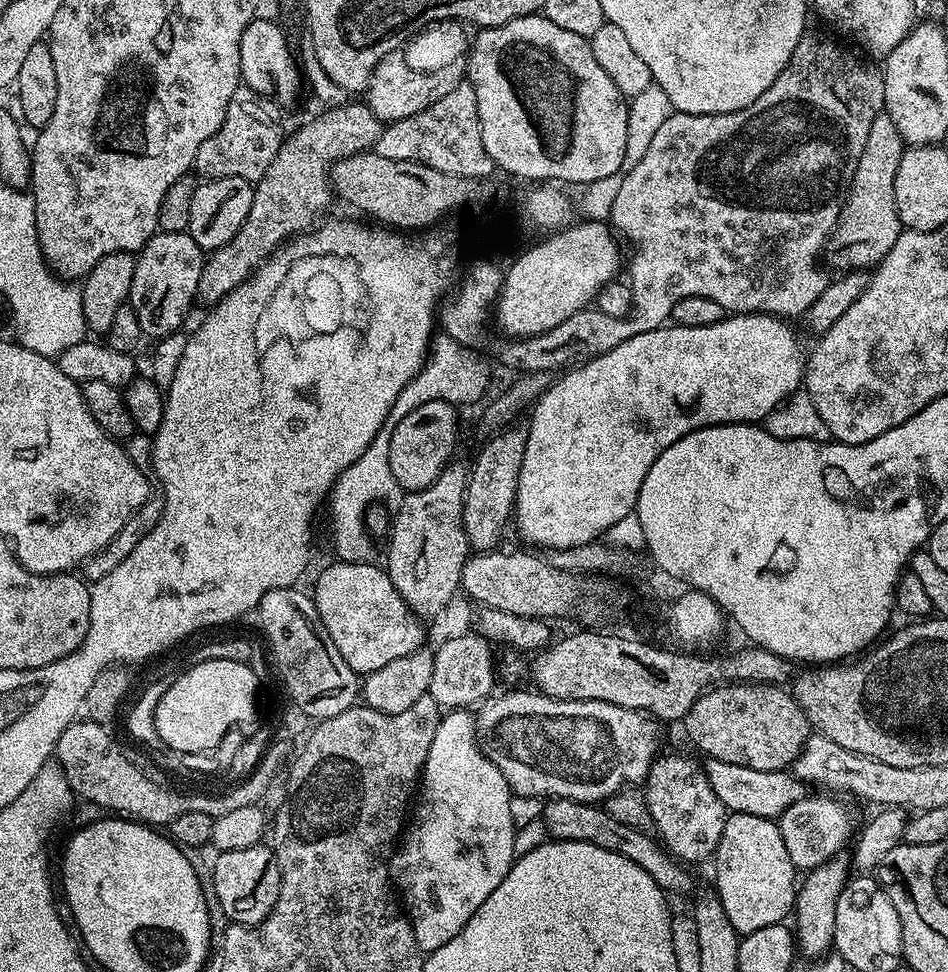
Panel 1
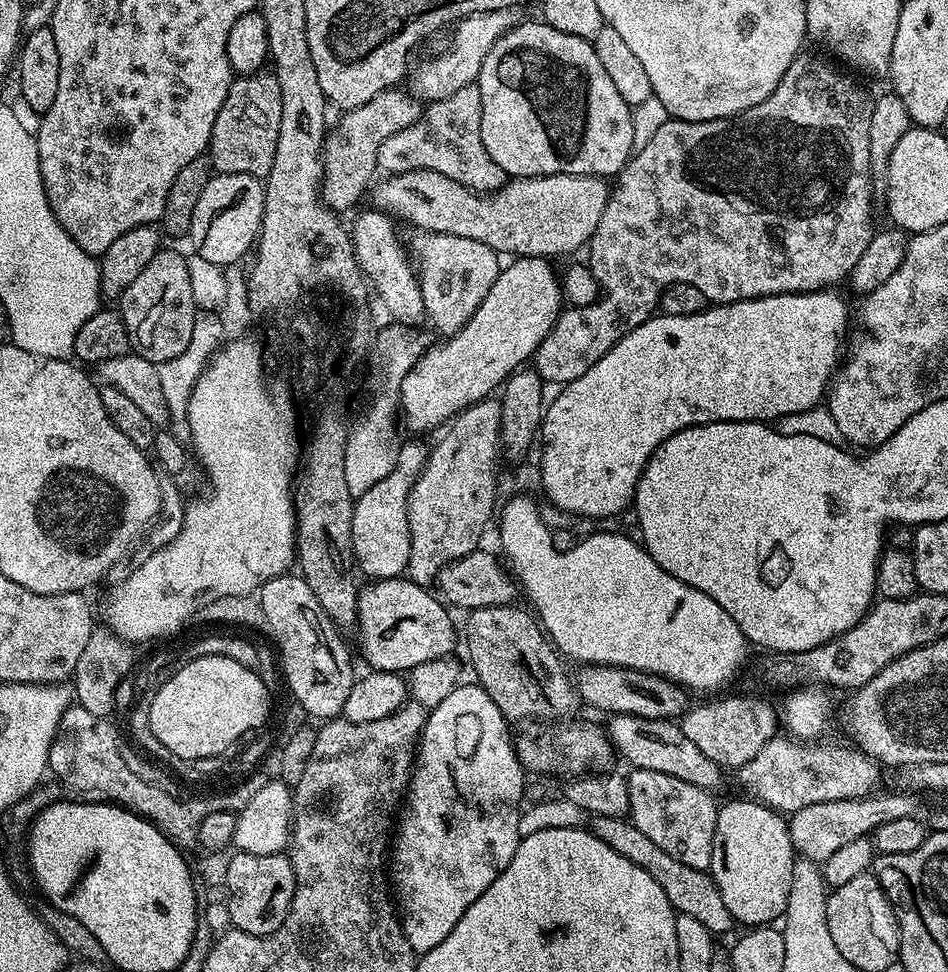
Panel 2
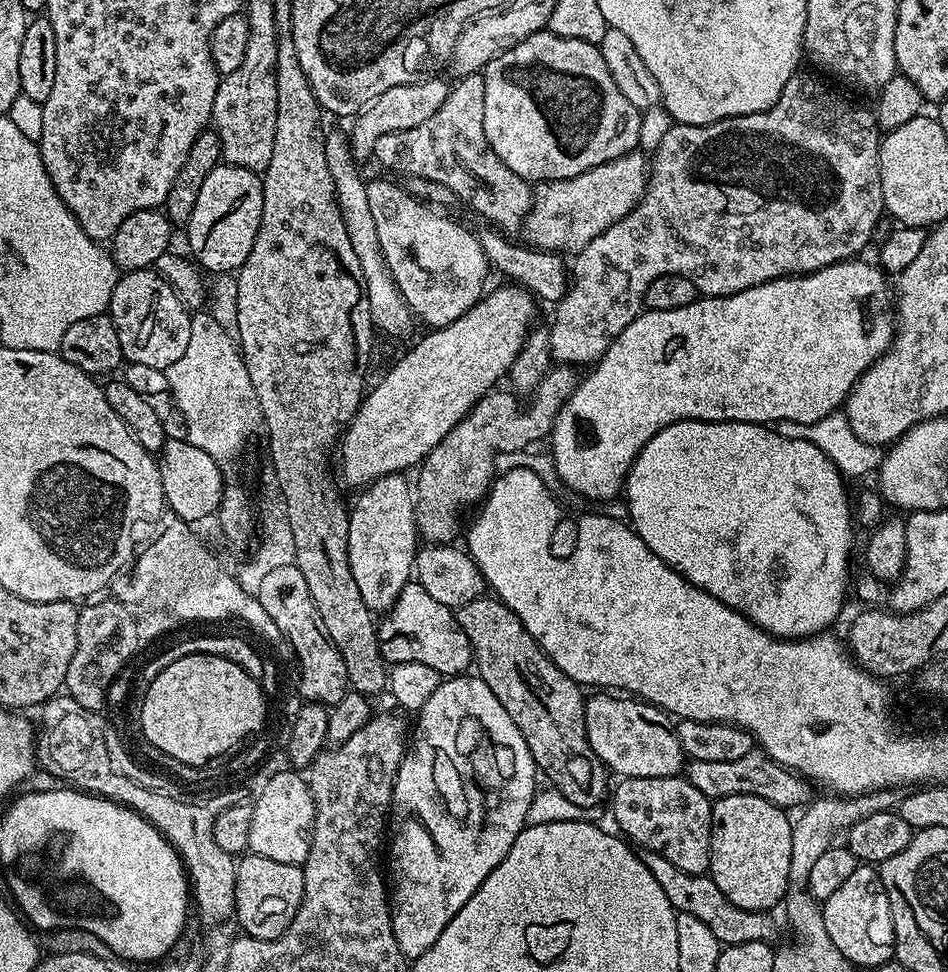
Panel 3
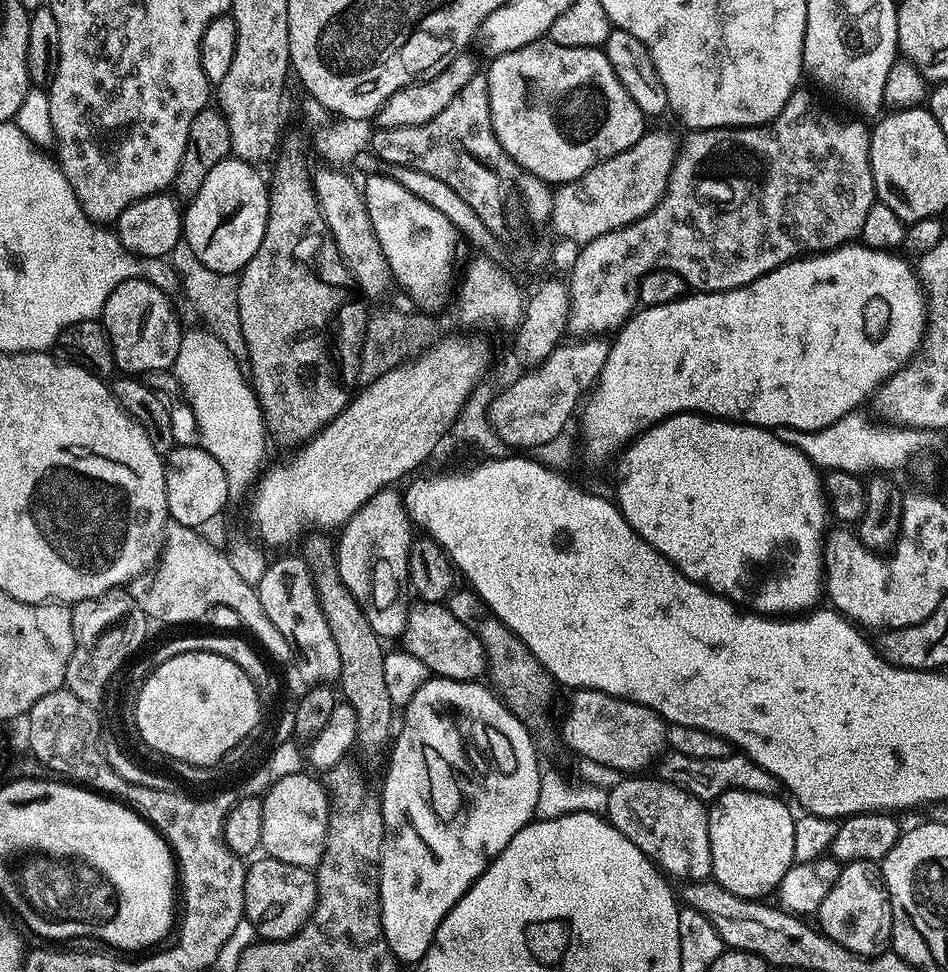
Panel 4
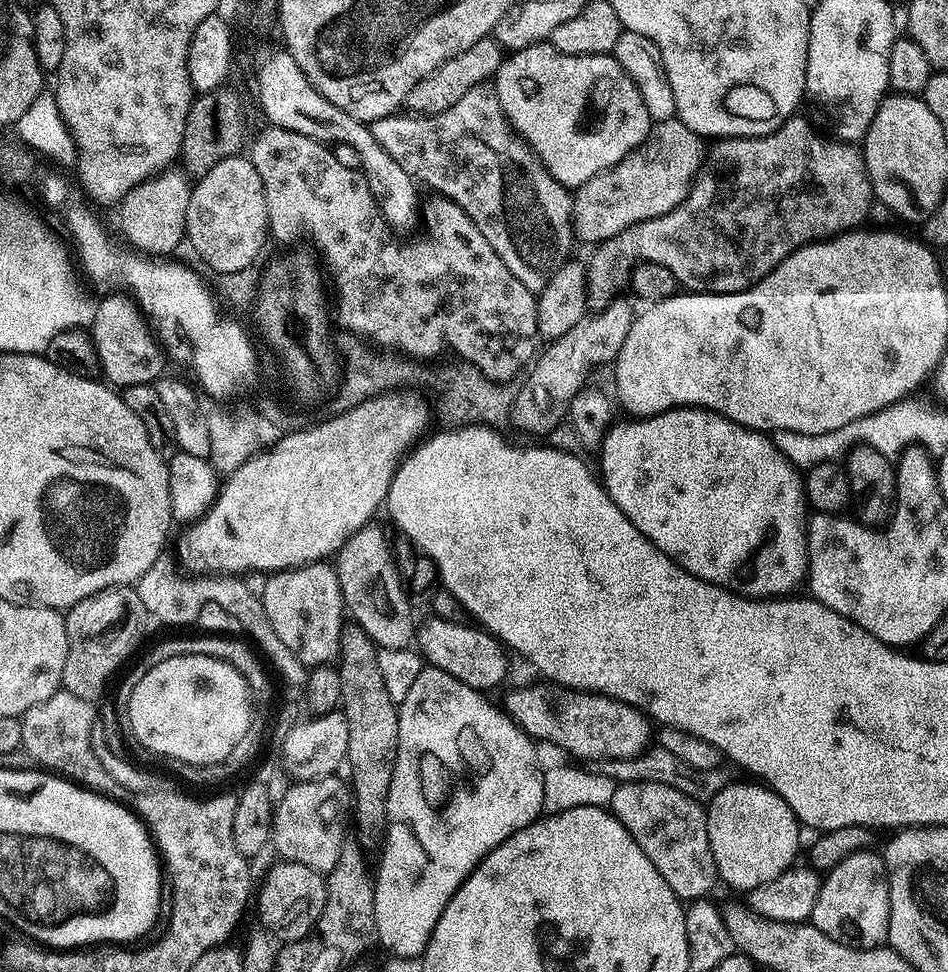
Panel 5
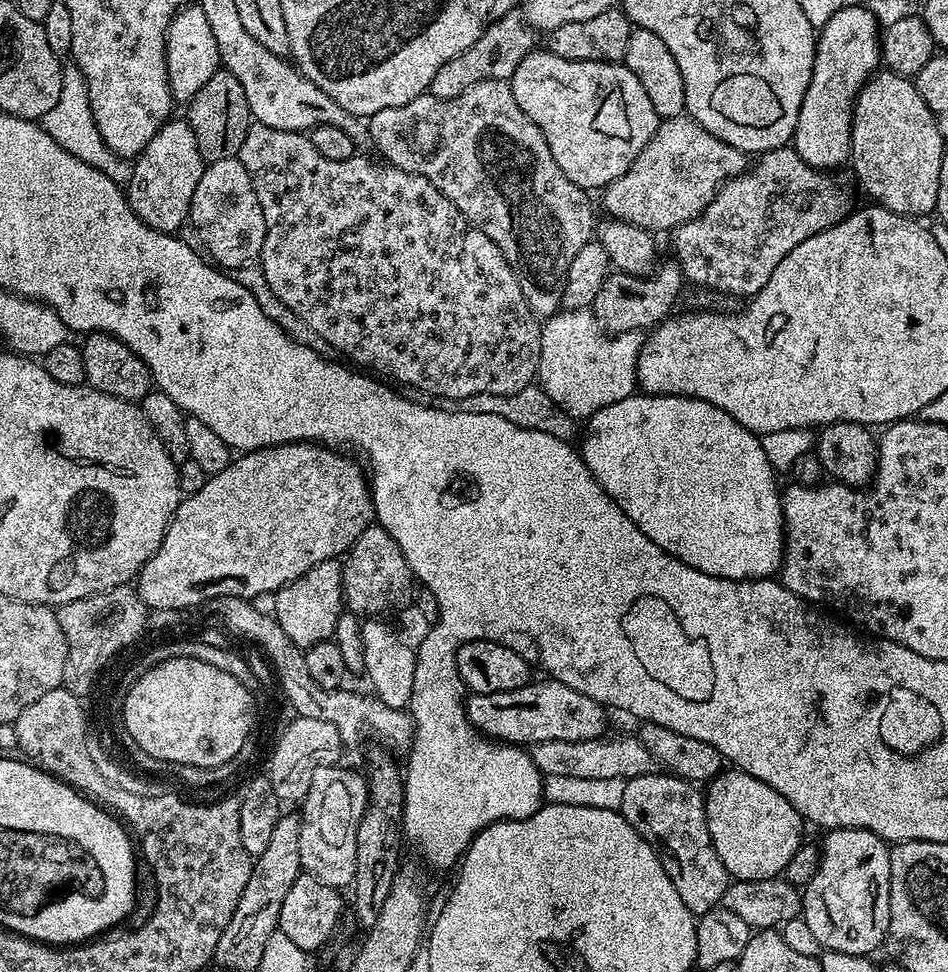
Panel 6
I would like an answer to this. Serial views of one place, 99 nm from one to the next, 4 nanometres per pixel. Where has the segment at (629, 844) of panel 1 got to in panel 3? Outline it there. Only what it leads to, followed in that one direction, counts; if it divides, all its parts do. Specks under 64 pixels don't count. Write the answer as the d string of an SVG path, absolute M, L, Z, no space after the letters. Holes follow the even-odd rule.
M641 851L639 853L641 862L654 874L658 886L662 886L662 891L666 898L670 898L670 906L682 914L690 914L693 918L698 918L714 930L714 938L720 940L721 945L741 944L742 942L758 942L759 940L771 941L772 937L772 920L768 912L747 912L722 894L718 886L712 880L711 875L705 874L686 874L686 870L678 870L674 862L666 862L662 854Z

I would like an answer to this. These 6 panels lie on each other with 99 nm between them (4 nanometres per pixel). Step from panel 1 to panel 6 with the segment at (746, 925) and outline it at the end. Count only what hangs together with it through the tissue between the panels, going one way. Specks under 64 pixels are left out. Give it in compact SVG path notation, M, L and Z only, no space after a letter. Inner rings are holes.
M724 770L707 781L704 809L714 850L718 850L718 858L722 858L729 877L755 881L777 879L802 843L800 835L805 825L800 812L778 790L745 772Z

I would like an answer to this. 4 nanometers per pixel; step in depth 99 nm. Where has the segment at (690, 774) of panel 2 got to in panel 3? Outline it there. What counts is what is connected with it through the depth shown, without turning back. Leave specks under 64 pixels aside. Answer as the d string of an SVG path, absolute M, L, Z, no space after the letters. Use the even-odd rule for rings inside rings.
M620 694L600 695L604 696L587 697L585 737L589 740L593 753L606 769L616 771L617 777L620 778L662 778L678 776L685 771L684 747L681 746L675 731L663 724L666 716L661 709Z

